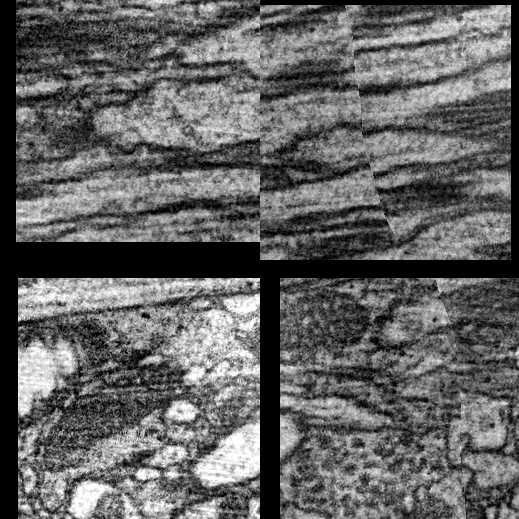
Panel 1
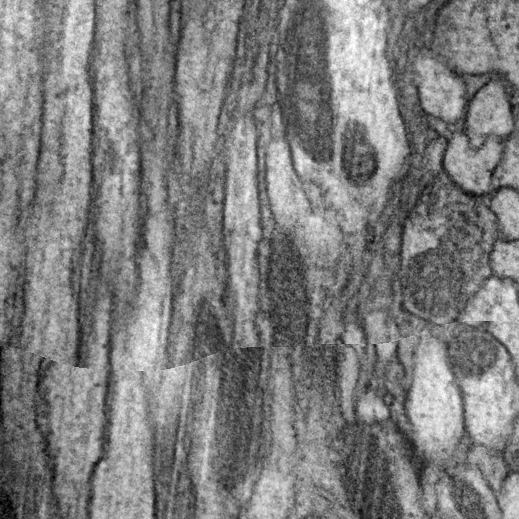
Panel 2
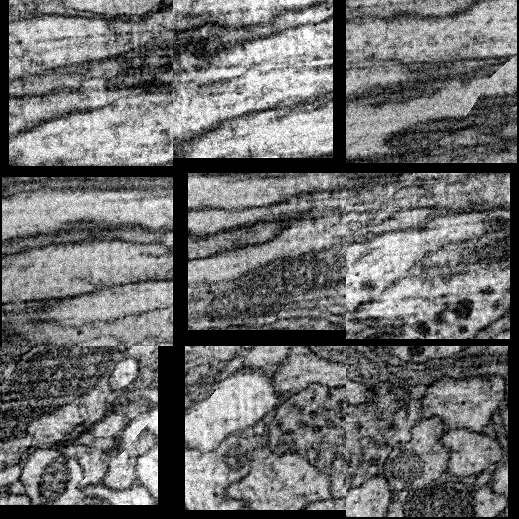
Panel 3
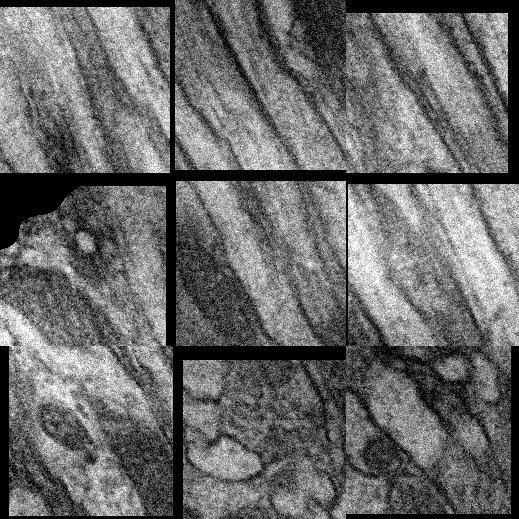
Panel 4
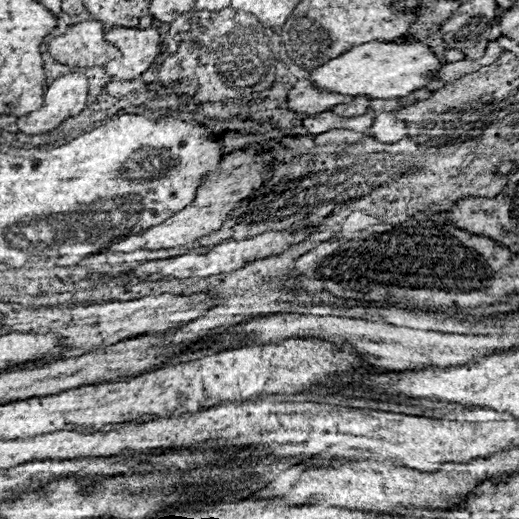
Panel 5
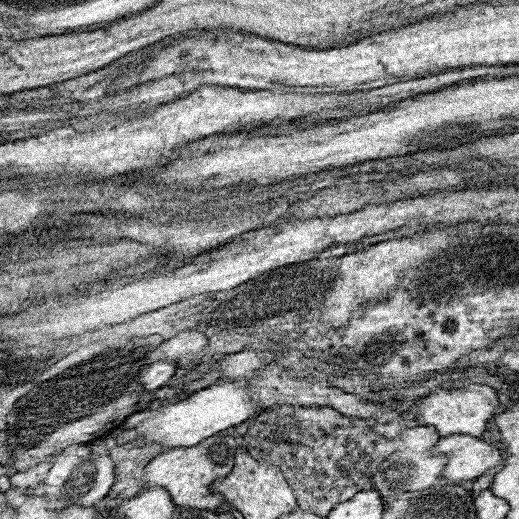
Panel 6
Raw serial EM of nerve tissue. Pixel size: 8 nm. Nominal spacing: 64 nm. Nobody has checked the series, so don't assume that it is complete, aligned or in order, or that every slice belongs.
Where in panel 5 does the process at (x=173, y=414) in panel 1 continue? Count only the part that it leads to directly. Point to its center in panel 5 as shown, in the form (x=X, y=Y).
(x=386, y=127)

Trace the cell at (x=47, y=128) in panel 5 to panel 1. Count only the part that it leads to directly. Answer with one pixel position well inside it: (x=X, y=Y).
(x=486, y=420)

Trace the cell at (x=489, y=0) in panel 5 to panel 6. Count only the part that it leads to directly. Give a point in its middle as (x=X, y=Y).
(x=74, y=483)

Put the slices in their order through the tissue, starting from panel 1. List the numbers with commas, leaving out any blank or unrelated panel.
1, 3, 6, 4, 2, 5

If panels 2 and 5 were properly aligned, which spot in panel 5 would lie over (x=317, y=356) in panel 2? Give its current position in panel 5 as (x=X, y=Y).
(x=342, y=186)

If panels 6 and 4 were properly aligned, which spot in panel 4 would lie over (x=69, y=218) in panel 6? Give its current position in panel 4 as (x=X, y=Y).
(x=67, y=39)

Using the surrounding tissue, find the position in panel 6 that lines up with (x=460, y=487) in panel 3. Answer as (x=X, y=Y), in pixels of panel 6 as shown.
(x=461, y=491)

